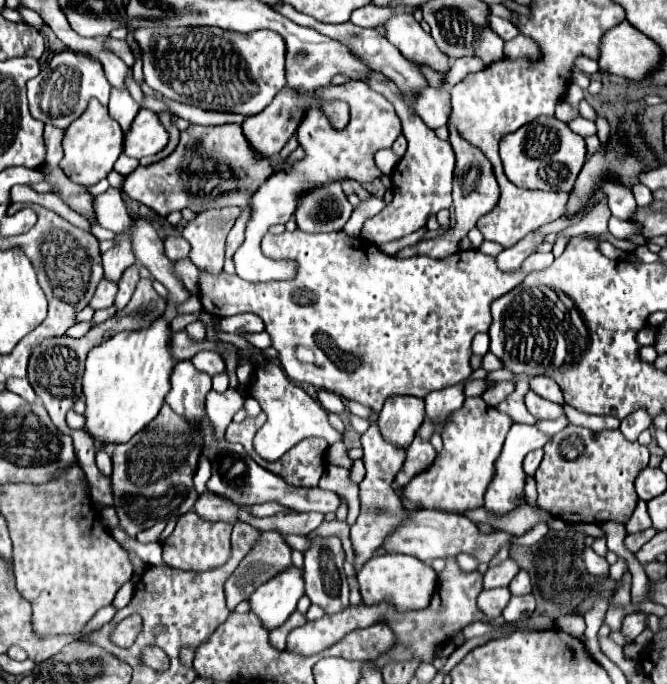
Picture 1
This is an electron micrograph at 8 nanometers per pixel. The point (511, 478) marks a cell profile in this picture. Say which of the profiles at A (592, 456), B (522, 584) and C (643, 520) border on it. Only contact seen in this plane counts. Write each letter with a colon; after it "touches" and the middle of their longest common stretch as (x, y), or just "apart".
A: touches (546, 441)
B: apart
C: apart

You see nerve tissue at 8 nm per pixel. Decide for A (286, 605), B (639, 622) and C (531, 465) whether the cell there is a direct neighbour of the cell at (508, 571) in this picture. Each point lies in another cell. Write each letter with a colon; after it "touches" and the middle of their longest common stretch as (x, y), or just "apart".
A: apart
B: apart
C: apart

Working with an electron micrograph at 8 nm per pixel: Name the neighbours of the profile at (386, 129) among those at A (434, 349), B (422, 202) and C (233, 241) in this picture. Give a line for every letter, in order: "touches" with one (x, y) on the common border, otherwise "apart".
A: touches (271, 259)
B: touches (389, 101)
C: touches (244, 232)

